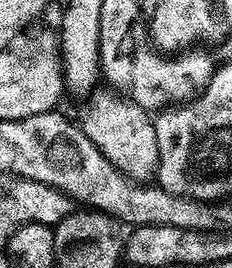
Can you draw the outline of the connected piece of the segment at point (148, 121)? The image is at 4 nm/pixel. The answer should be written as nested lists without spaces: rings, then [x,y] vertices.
[[[104,90],[96,91],[95,98],[82,128],[109,162],[134,183],[148,183],[160,171],[160,144],[154,119],[150,113],[132,100]]]

